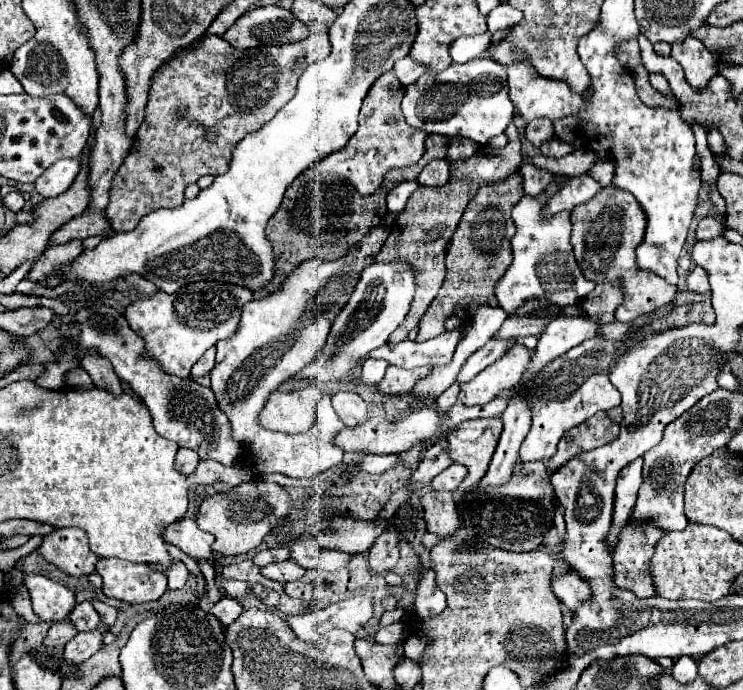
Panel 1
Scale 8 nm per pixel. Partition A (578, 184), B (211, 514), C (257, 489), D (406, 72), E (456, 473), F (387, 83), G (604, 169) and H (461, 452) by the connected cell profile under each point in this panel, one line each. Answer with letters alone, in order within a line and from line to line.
A
B C
D
E
F
G
H

